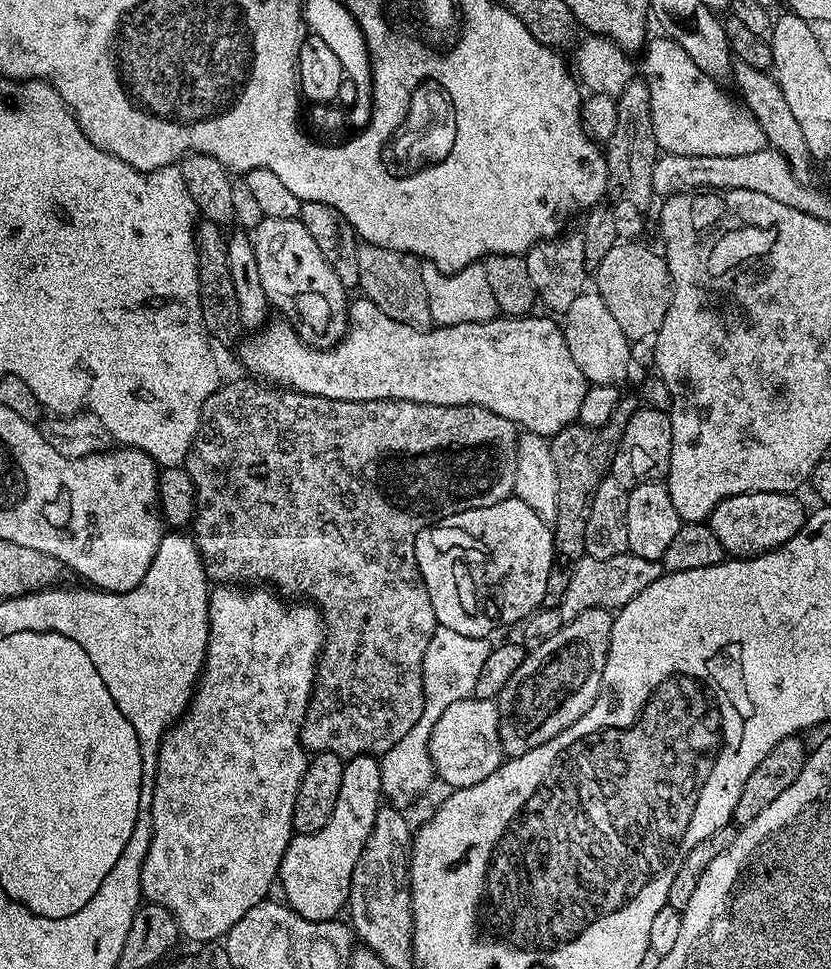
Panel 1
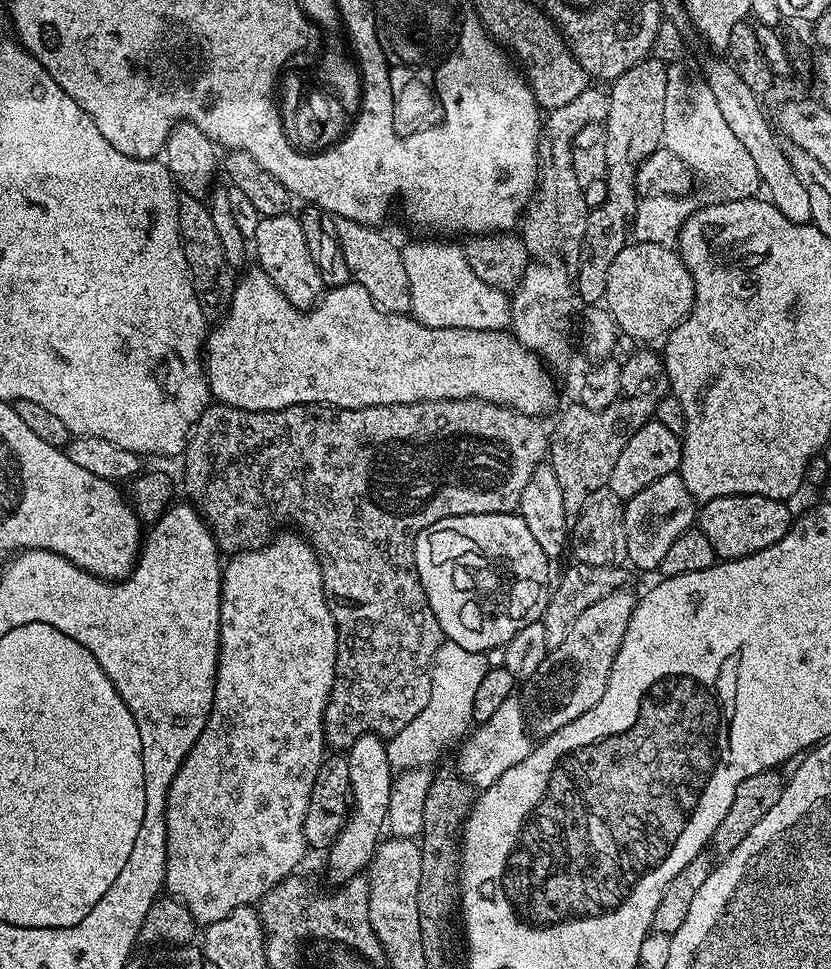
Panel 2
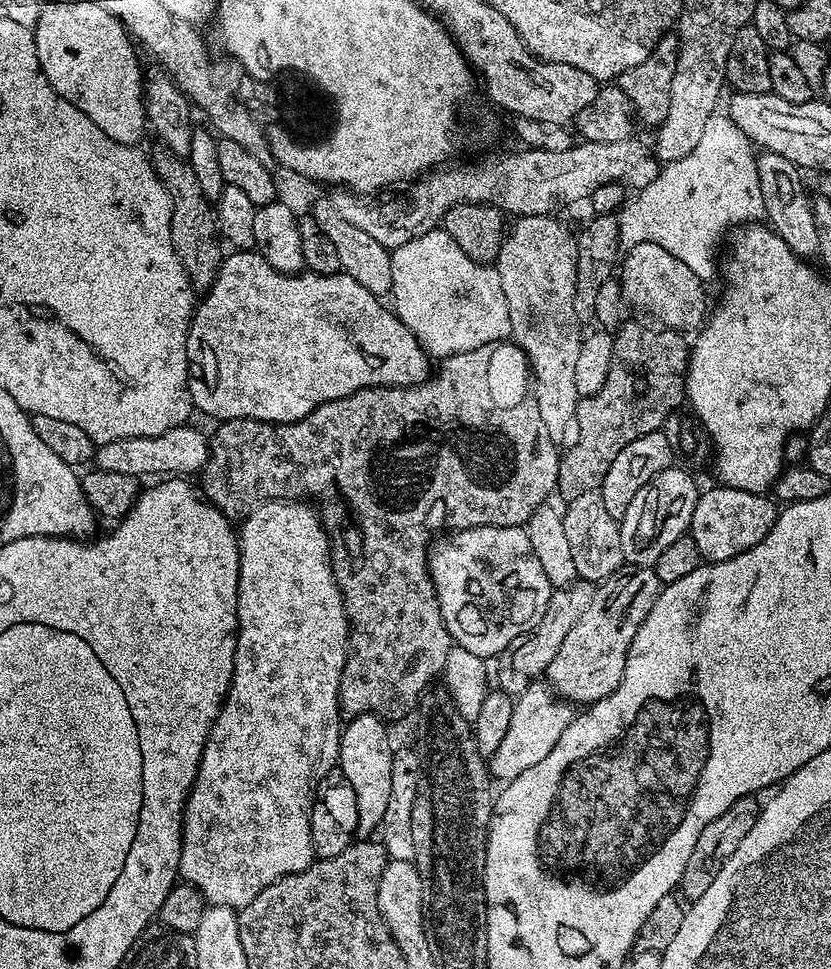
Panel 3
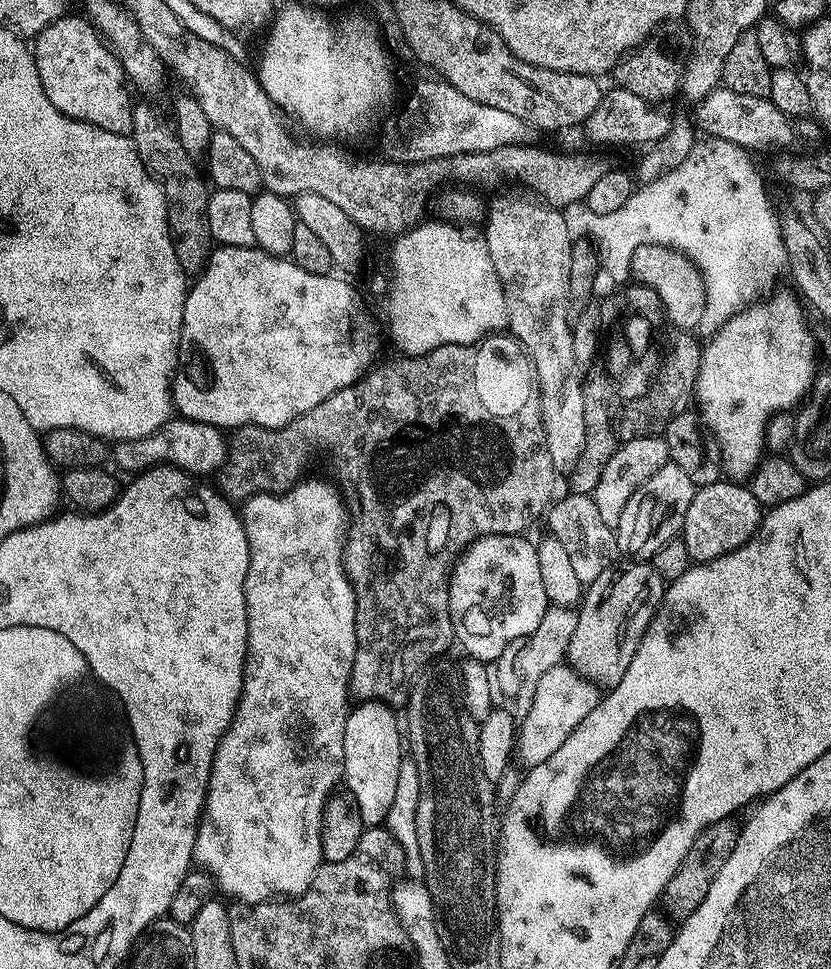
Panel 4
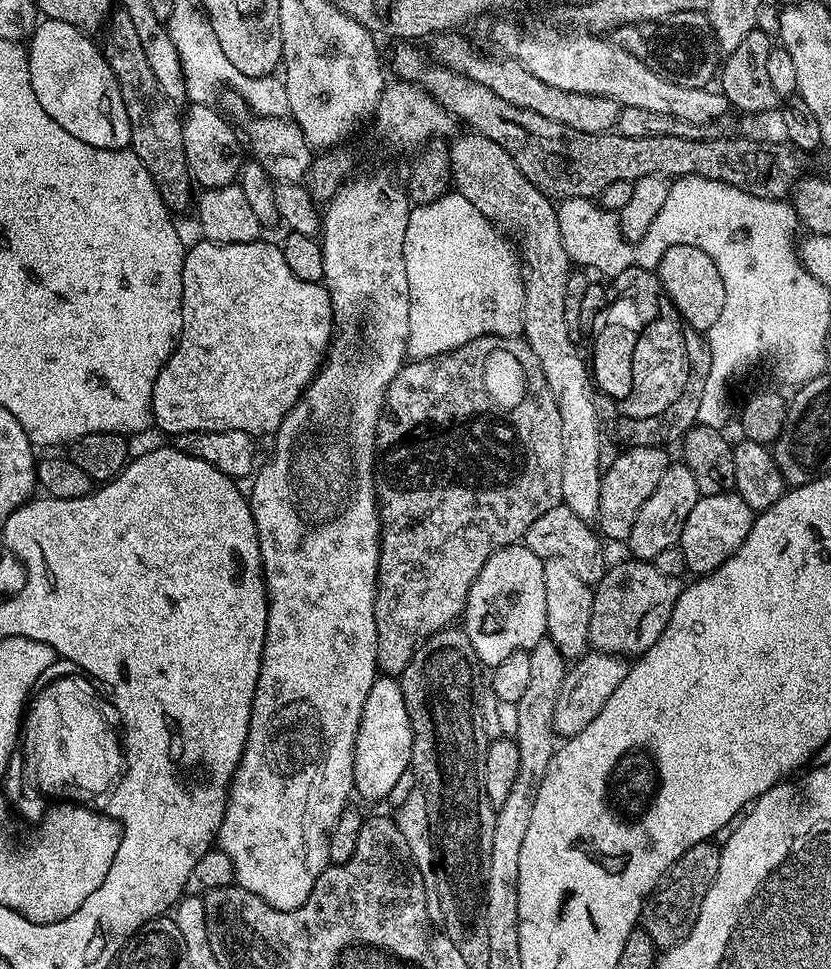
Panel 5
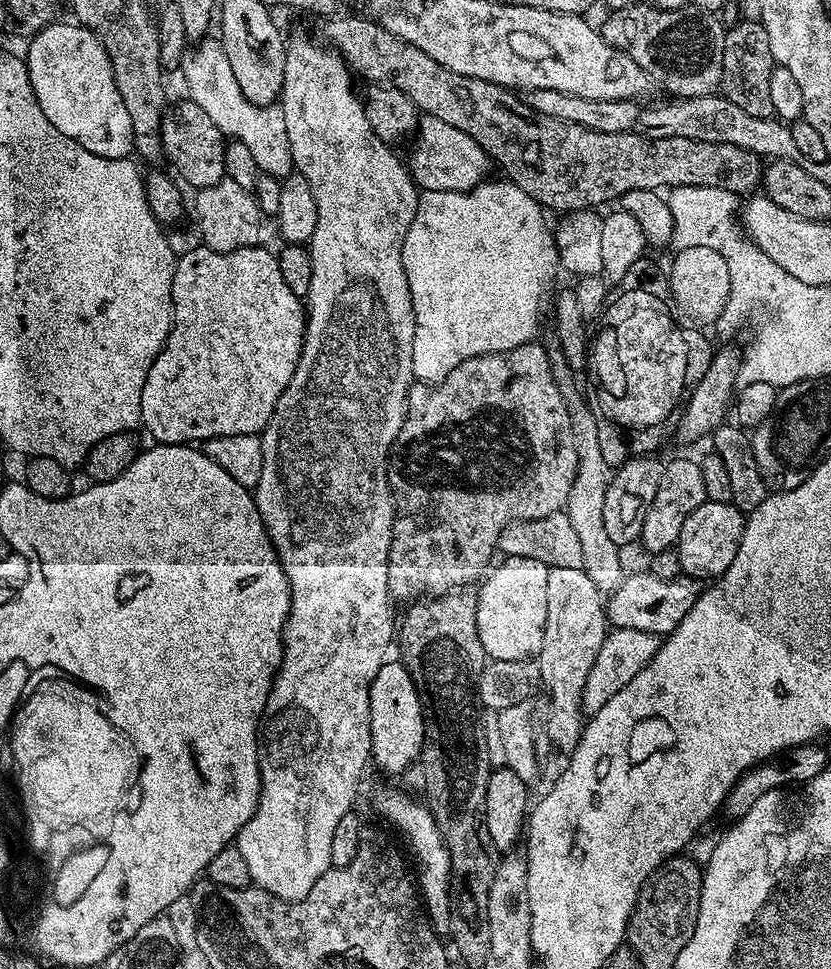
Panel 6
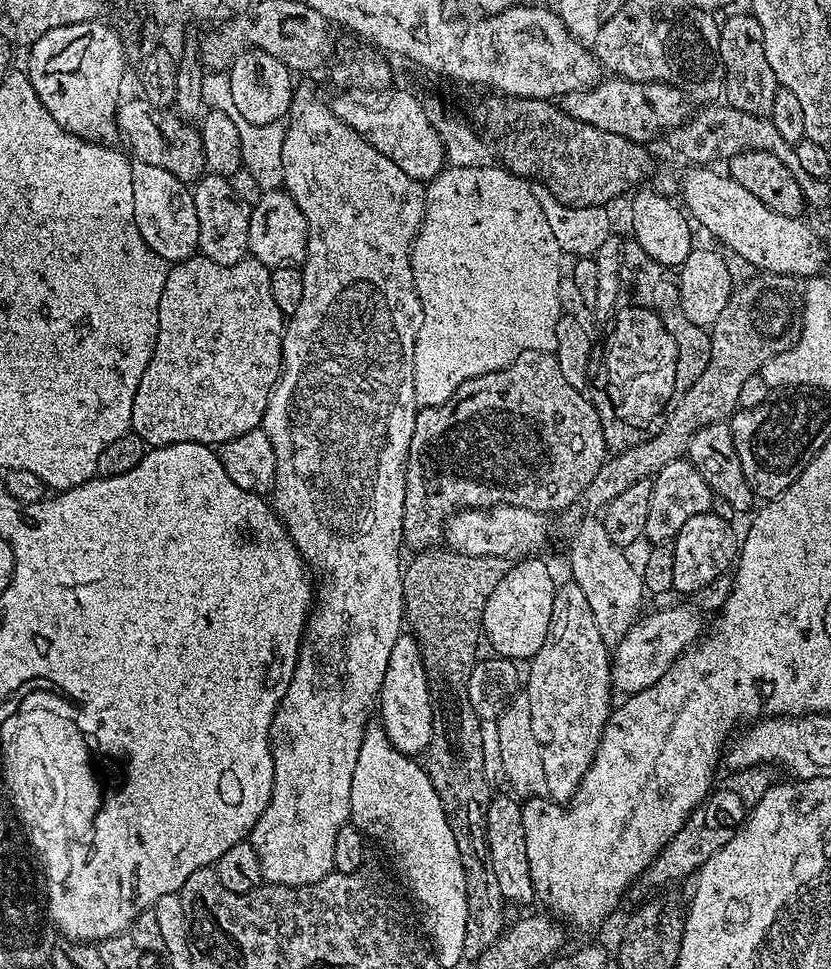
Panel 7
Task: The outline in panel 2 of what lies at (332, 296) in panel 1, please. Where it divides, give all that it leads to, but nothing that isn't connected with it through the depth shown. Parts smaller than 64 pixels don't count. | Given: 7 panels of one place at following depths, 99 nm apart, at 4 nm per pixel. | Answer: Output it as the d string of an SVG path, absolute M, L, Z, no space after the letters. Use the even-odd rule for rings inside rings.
M295 215L261 218L254 237L254 256L260 259L257 260L258 267L271 278L274 286L278 286L278 290L282 290L294 307L307 310L324 295L326 289L318 274L318 266L314 266L314 258L310 258L310 250L306 250L306 237Z

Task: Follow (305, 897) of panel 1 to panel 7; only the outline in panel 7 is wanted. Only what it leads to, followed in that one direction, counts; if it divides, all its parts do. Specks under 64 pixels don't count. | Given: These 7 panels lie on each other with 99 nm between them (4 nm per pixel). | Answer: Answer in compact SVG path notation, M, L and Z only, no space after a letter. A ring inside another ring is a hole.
M402 634L390 650L390 662L386 662L386 678L378 697L379 723L384 729L386 738L400 752L415 757L416 752L423 753L432 737L432 699L426 690L412 692L412 660L414 664L414 640L411 635Z

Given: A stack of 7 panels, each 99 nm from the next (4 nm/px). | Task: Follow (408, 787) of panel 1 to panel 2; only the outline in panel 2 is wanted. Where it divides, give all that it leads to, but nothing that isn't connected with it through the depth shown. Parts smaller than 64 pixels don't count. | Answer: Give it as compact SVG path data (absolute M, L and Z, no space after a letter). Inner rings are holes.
M451 642L440 645L432 659L430 702L426 702L426 710L422 710L422 714L418 714L406 730L394 734L387 741L390 766L394 770L432 766L452 743L455 745L461 738L467 737L474 724L474 693L478 691L482 678L486 678L490 667L488 659L483 652L465 650Z

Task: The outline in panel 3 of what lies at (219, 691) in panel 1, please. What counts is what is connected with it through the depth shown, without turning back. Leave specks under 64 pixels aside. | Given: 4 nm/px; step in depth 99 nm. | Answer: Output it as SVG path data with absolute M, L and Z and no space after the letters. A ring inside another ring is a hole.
M268 500L259 504L249 516L245 516L238 528L240 545L240 569L238 570L238 610L236 611L236 653L234 654L234 674L228 697L220 707L206 746L202 750L202 762L194 786L184 807L184 841L180 859L179 879L192 884L204 895L209 905L217 904L237 910L245 908L266 886L278 878L298 874L312 864L312 835L310 818L312 804L316 800L316 787L326 778L326 774L337 767L340 758L340 733L342 713L340 711L340 683L342 670L348 657L348 615L344 609L344 599L332 573L332 550L328 547L328 535L320 522L320 513L308 502L285 502Z

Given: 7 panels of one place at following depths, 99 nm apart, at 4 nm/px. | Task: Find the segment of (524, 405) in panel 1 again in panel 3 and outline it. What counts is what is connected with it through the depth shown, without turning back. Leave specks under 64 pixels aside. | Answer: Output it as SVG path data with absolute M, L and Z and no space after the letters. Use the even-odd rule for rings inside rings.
M232 250L221 259L216 280L203 293L204 300L195 305L192 314L192 325L186 329L184 343L188 359L188 393L192 399L193 409L204 416L213 416L213 421L225 420L265 420L271 424L289 424L295 420L306 418L318 406L331 400L346 398L363 388L405 388L411 384L421 384L430 375L430 357L420 343L414 338L411 330L398 319L395 311L383 308L381 297L370 294L362 282L347 276L343 270L333 276L317 276L315 272L305 271L303 274L289 274L274 270L266 258L262 258L255 250Z

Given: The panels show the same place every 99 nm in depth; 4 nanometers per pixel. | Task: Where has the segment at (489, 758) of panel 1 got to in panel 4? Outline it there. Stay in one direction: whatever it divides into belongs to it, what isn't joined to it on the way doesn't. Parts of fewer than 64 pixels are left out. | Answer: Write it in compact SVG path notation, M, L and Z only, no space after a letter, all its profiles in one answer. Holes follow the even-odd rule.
M567 662L552 666L546 674L542 674L542 678L536 683L536 694L532 699L532 705L526 710L523 715L525 718L524 720L522 718L522 723L518 728L518 740L522 745L522 752L524 748L525 765L531 766L538 762L546 762L546 758L550 758L550 754L554 754L554 750L558 750L558 746L562 746L562 742L566 742L566 738L570 738L572 731L590 714L590 710L594 710L594 706L598 706L598 702L602 698L602 692L599 690L601 691L589 677L577 671Z

